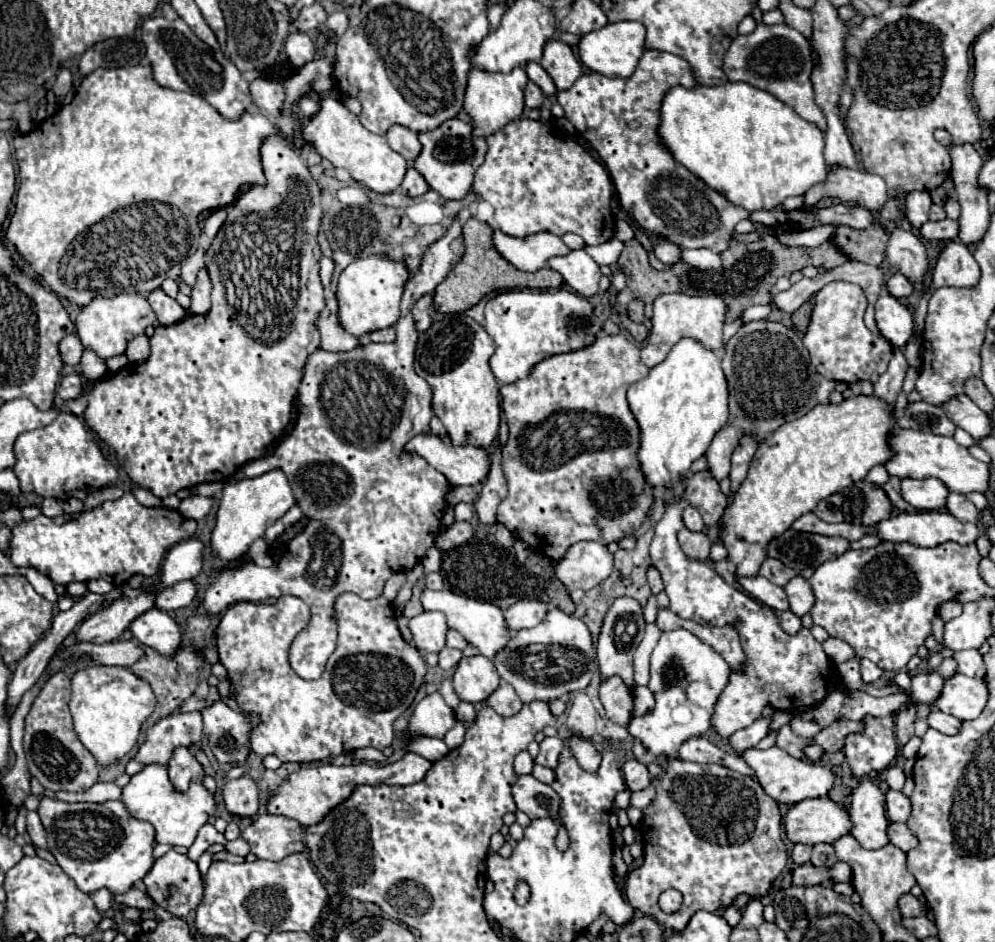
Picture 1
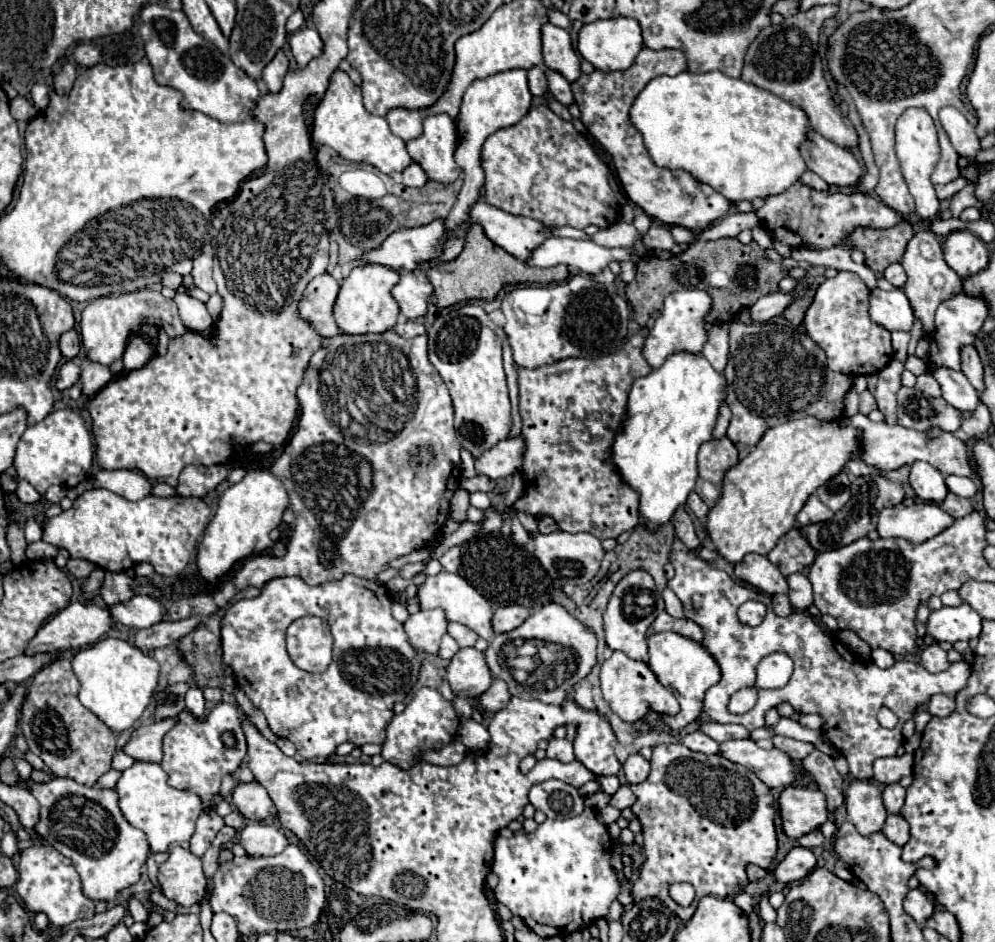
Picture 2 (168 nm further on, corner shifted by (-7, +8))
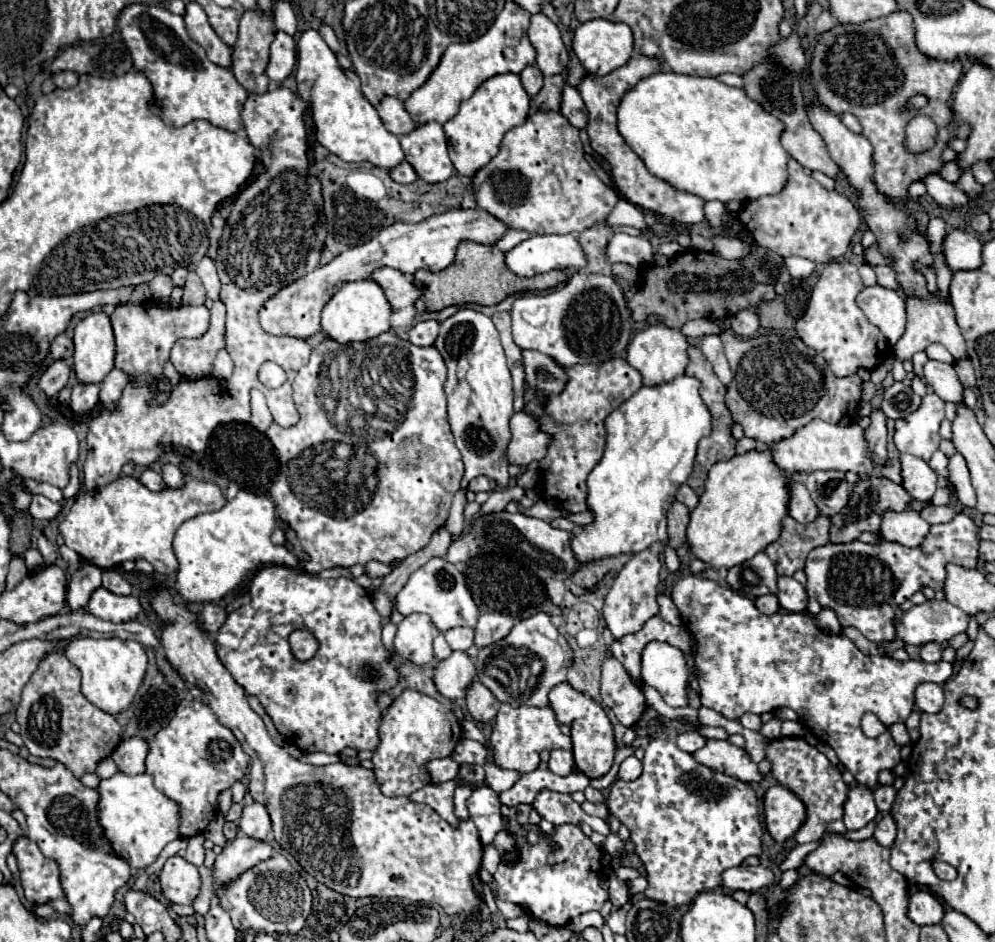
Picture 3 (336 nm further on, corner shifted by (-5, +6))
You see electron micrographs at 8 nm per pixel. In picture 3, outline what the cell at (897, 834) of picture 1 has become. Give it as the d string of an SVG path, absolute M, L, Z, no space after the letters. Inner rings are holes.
M888 813L876 823L874 839L876 839L880 845L884 845L884 847L892 847L894 839L896 839L896 823L894 823L894 819L892 819Z

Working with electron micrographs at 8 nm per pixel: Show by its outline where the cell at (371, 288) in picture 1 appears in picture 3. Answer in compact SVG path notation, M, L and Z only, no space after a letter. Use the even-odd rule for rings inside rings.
M364 279L364 281L350 281L344 283L336 295L326 303L322 311L322 331L338 341L338 343L352 343L352 341L368 341L378 337L380 333L390 329L390 303L384 297L384 291L380 289L378 283Z

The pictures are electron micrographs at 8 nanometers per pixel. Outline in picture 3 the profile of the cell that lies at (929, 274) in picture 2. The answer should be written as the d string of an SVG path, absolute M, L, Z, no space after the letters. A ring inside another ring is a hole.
M930 295L928 301L922 299L906 299L906 313L908 313L908 323L906 323L906 331L904 335L898 339L898 343L894 345L894 357L898 361L906 361L912 359L914 353L924 351L930 343L942 343L956 361L960 361L962 357L966 357L966 343L964 337L960 333L960 327L956 325L956 317L954 317L954 307L950 303L944 303L942 297Z

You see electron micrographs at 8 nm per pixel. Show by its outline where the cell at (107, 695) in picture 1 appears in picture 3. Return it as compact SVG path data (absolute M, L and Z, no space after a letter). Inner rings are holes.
M74 637L64 655L82 671L82 693L102 711L118 715L120 711L128 709L142 679L146 673L148 657L144 647L132 639L92 639L92 637Z

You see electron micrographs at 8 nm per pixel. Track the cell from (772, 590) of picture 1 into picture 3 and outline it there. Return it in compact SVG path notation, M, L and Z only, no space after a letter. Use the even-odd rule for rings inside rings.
M756 553L750 561L736 565L732 569L728 569L726 581L728 585L738 591L738 593L746 593L748 597L760 597L760 595L768 595L768 593L776 593L776 567L774 561L764 553Z

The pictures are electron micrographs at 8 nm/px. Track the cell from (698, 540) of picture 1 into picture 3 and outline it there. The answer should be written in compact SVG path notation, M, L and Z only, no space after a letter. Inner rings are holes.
M674 501L668 509L668 545L678 549L686 541L686 525L690 521L690 511L680 501Z

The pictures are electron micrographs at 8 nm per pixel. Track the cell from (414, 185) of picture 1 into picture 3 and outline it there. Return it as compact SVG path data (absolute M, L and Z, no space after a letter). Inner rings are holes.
M402 161L400 165L396 165L394 169L390 169L390 177L396 181L396 183L414 183L418 179L414 167L408 163L408 161Z

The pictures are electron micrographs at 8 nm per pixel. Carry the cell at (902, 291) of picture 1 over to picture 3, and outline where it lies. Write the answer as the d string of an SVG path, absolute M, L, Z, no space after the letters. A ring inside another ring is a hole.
M876 265L874 267L876 271L876 279L878 279L878 285L886 287L886 289L898 289L898 281L896 281L896 273L890 265Z

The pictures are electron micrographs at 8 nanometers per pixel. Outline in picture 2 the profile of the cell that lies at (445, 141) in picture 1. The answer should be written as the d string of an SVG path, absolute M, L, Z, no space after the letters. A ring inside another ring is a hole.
M446 113L428 115L424 119L422 137L408 141L406 149L410 157L426 171L432 181L454 183L462 177L462 169L456 165L454 151L460 143L460 131L456 119Z

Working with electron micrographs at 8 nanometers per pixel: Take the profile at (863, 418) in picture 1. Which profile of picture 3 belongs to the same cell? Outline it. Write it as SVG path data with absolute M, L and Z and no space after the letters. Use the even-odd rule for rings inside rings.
M768 449L750 451L712 465L704 493L696 509L690 511L686 529L690 553L714 569L730 569L764 551L780 537L780 523L788 513L788 481L790 477L774 465Z

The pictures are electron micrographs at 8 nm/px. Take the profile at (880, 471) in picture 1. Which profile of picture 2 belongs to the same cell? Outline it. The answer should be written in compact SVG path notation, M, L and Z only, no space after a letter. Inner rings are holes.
M852 459L848 465L846 465L846 471L848 473L852 473L852 475L880 475L880 471L876 469L876 467L872 467L872 465L868 465L868 463L864 463L864 461L860 461L860 459Z

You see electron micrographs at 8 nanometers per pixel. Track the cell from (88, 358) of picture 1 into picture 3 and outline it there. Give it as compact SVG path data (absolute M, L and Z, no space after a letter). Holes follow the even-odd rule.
M76 383L72 387L70 409L76 415L90 415L94 411L94 407L98 405L98 391L100 391L100 385L82 385L82 383Z

